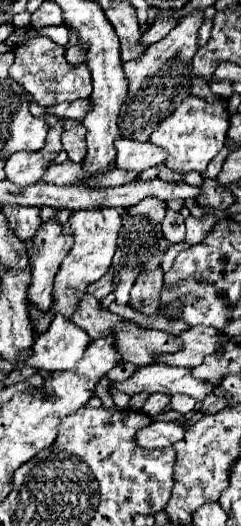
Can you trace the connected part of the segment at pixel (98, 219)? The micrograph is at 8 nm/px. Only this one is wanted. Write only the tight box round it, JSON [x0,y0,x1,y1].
[28,207,122,335]

